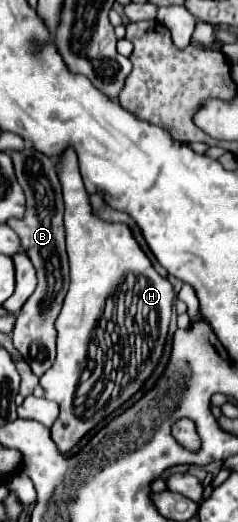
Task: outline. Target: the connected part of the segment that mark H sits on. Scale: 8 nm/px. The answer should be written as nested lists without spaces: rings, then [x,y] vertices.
[[[70,146],[56,166],[66,208],[70,290],[56,320],[58,354],[52,368],[40,378],[40,386],[46,390],[48,400],[60,404],[60,418],[50,432],[58,450],[66,454],[86,432],[138,392],[152,374],[162,356],[176,292],[168,278],[154,270],[128,224],[94,218],[88,202],[90,194],[84,190],[76,152]]]

